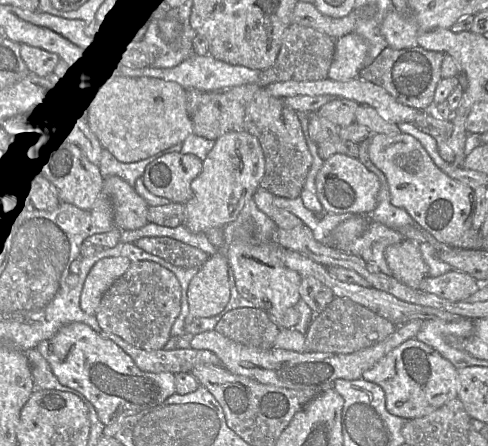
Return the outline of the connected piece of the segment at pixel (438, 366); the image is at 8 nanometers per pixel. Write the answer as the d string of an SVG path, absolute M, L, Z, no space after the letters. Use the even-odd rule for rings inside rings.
M409 339L389 352L362 375L378 384L385 393L389 413L406 420L424 417L449 401L458 398L458 370L425 343Z

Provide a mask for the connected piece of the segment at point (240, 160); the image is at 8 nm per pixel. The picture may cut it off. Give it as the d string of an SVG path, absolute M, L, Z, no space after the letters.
M236 130L223 134L215 140L215 144L203 160L201 173L192 181L193 197L185 203L184 225L193 233L205 233L214 227L224 228L234 222L245 204L253 198L260 187L265 172L264 153L258 139L246 130Z

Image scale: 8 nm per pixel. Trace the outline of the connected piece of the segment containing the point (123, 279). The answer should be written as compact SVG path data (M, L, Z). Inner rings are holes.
M134 261L106 291L96 311L105 332L144 350L159 350L171 337L172 326L181 311L181 285L173 272L151 261Z

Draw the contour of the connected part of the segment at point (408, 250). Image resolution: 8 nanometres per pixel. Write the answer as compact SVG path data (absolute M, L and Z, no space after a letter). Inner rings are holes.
M403 239L385 249L385 260L392 276L399 282L418 289L421 281L428 276L428 266L424 262L419 243Z

